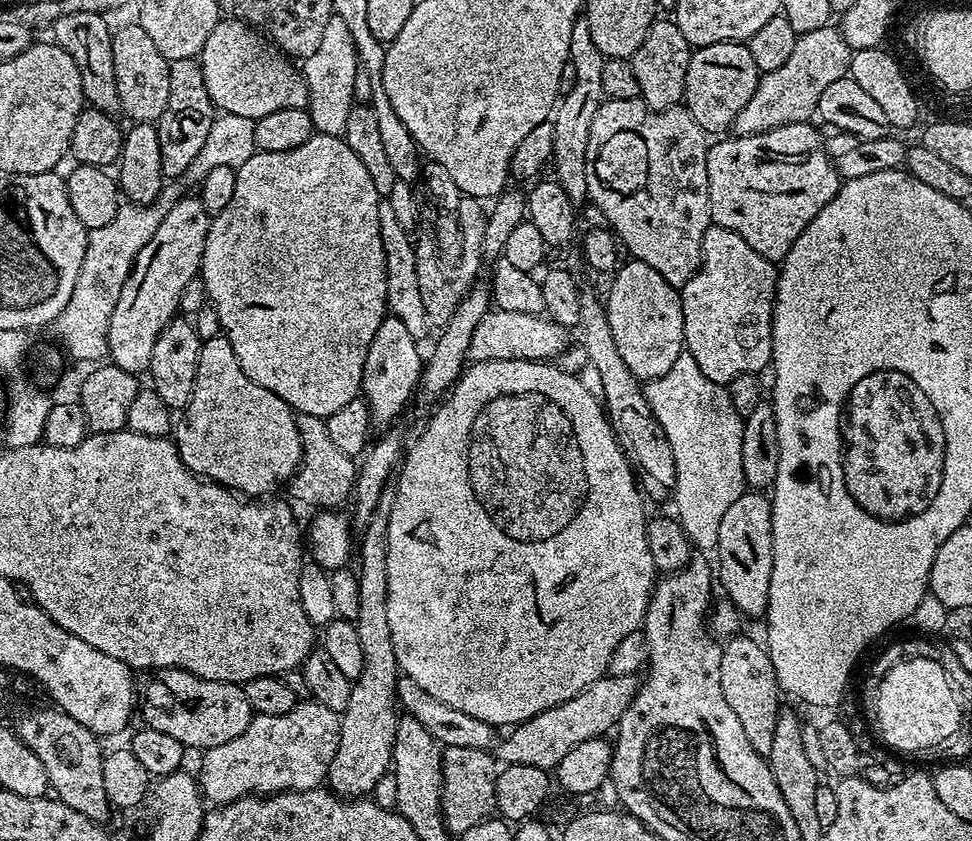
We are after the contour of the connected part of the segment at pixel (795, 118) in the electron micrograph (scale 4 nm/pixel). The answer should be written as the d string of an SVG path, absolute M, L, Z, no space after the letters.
M829 26L799 33L796 37L794 54L778 70L763 73L746 106L733 122L731 131L738 136L762 134L787 124L807 124L817 115L816 107L830 82L849 75L848 67L852 61L852 47L844 40L839 27Z

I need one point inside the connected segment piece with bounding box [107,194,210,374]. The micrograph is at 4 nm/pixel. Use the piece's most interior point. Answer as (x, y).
(150, 300)

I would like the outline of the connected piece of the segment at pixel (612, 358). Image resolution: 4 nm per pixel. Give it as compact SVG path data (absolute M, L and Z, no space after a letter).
M582 280L579 284L579 297L581 313L577 329L582 334L582 348L588 356L587 361L596 366L598 374L601 375L602 402L611 422L612 432L629 463L639 472L645 495L650 500L669 499L676 486L676 467L670 440L649 408L641 381L629 370L618 352L613 331L610 330L607 307L601 295L599 298L597 290L587 280Z

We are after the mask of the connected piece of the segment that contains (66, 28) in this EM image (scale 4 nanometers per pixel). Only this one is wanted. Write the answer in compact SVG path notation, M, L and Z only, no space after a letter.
M75 12L58 18L50 25L51 39L62 50L74 58L78 74L82 78L82 94L87 107L97 108L109 114L120 112L118 82L114 82L114 50L112 49L113 29L99 12Z

